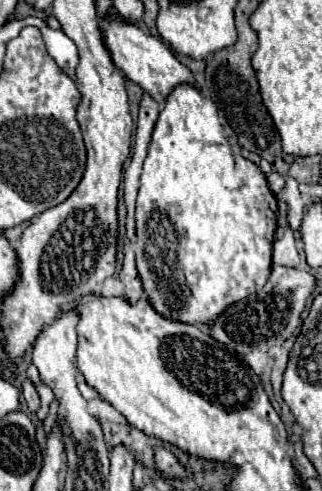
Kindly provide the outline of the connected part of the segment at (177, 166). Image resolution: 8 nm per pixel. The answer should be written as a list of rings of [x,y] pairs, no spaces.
[[[177,85],[167,101],[165,107],[159,113],[159,119],[155,123],[155,131],[149,143],[149,153],[143,165],[143,173],[141,173],[141,187],[139,187],[139,197],[137,197],[137,211],[135,211],[135,219],[137,219],[137,243],[135,243],[135,255],[137,255],[137,271],[141,275],[143,287],[147,291],[149,301],[153,303],[153,307],[157,311],[161,311],[161,315],[169,317],[169,319],[177,319],[183,323],[201,323],[201,325],[209,325],[213,323],[213,319],[229,305],[235,303],[239,299],[245,299],[247,295],[251,295],[253,291],[261,289],[267,279],[269,279],[269,271],[271,271],[271,249],[273,249],[273,235],[277,229],[277,199],[275,195],[269,191],[267,187],[267,179],[261,173],[261,169],[245,159],[241,155],[241,147],[237,143],[237,135],[235,131],[229,127],[227,119],[219,113],[217,105],[213,103],[211,97],[205,97],[201,93],[201,89],[193,87],[193,85]]]

